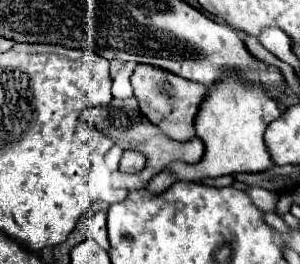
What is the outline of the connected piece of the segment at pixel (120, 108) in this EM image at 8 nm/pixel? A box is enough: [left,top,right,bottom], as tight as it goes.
[81,98,205,188]

